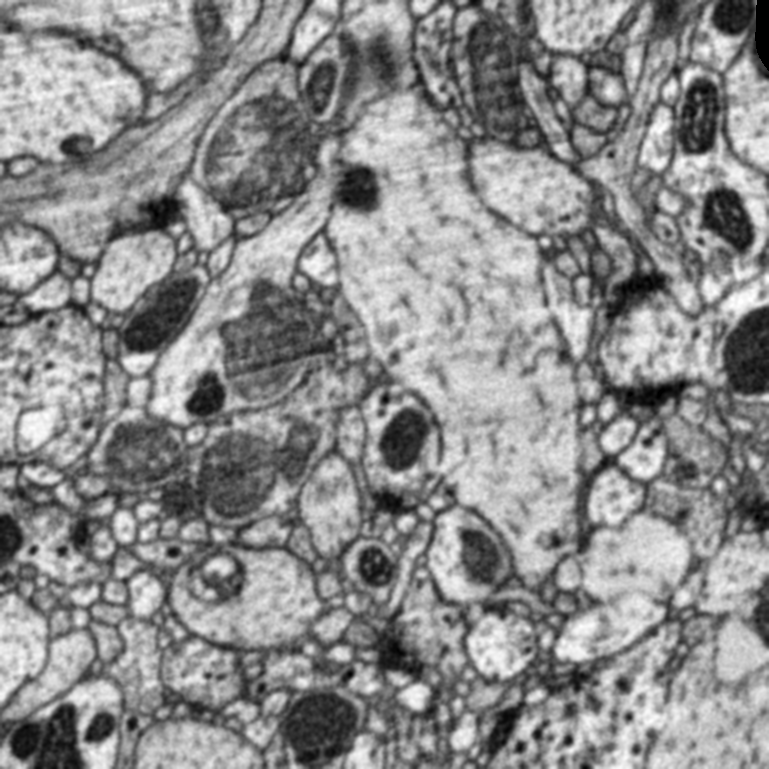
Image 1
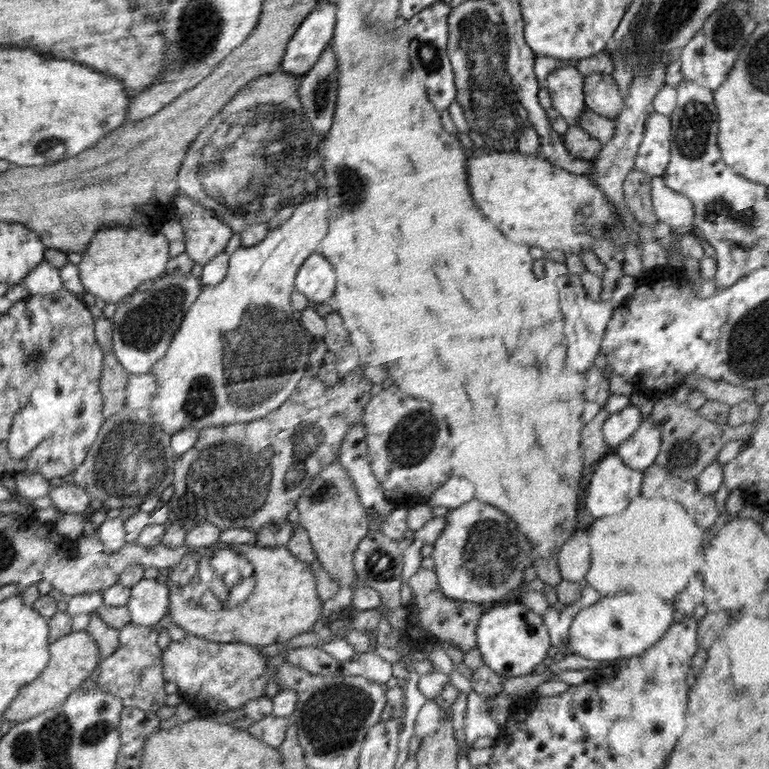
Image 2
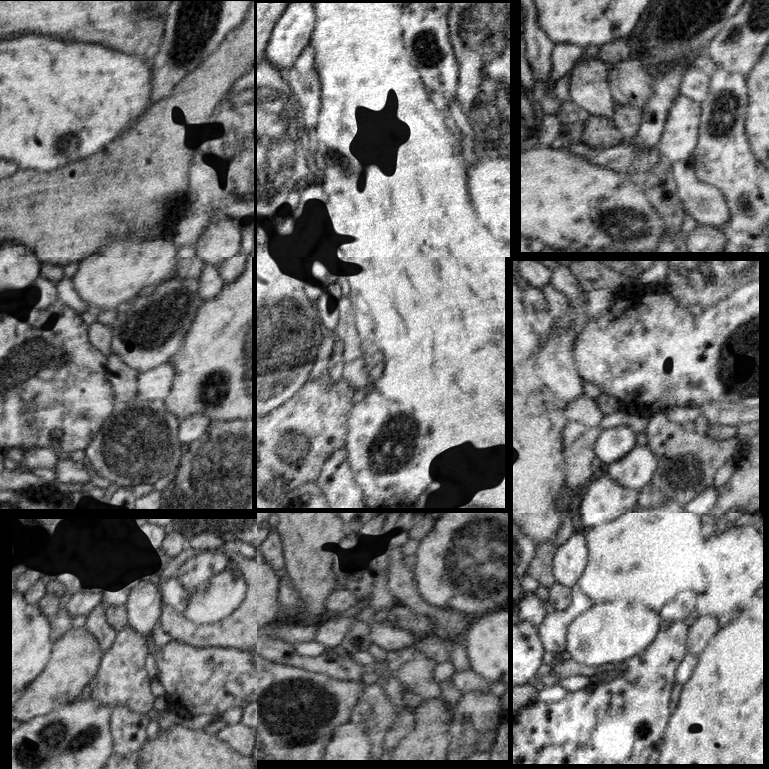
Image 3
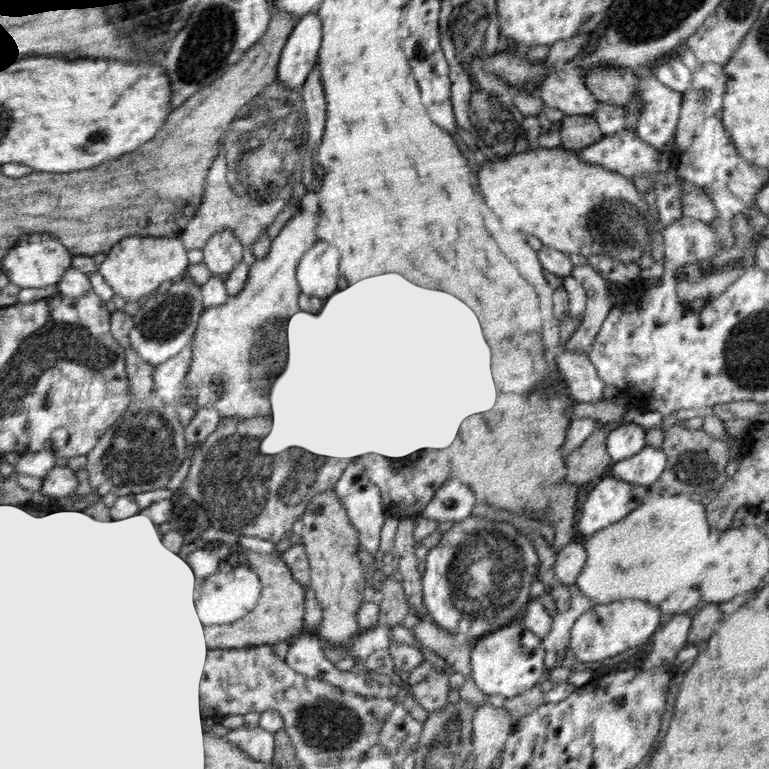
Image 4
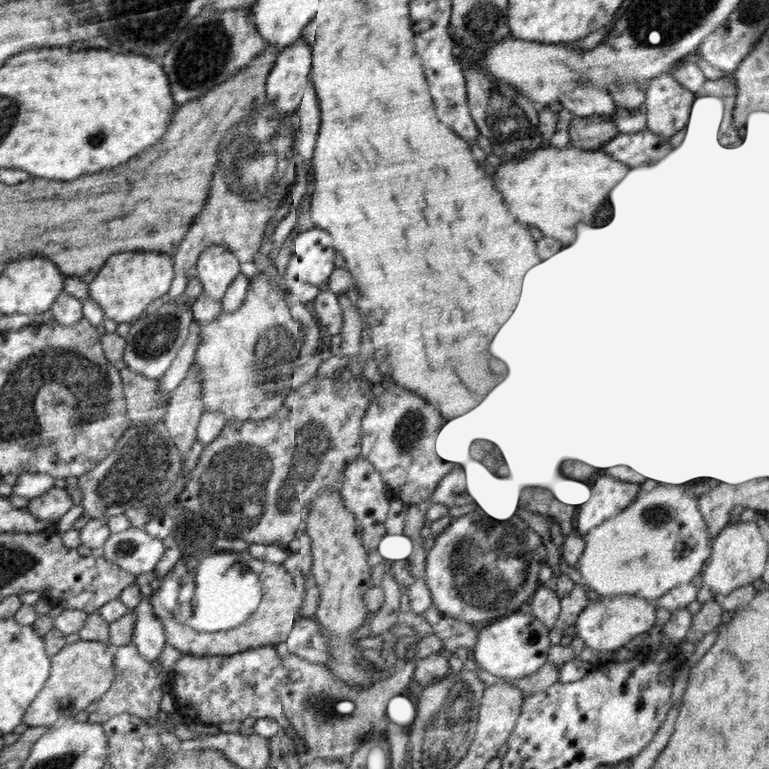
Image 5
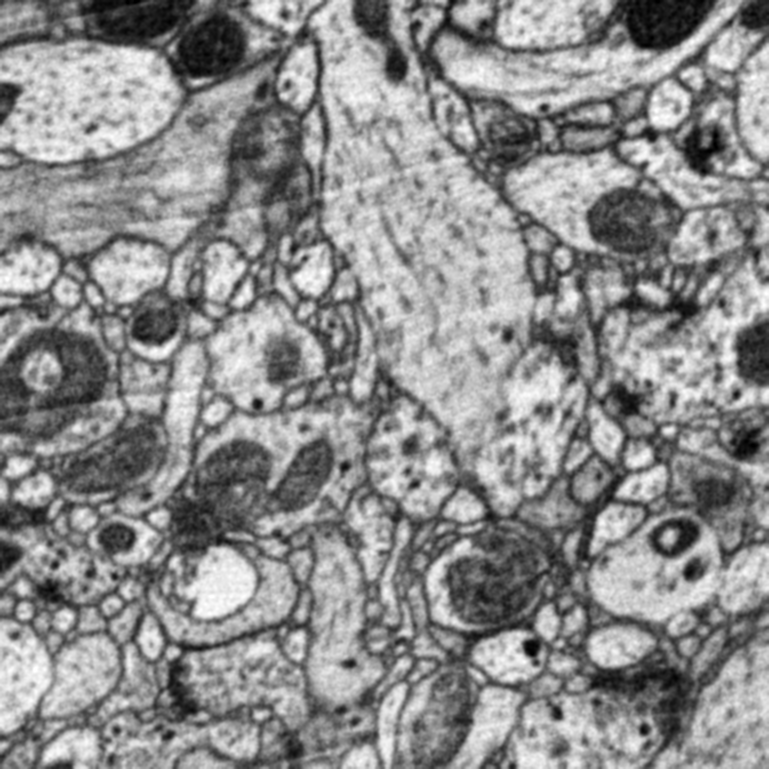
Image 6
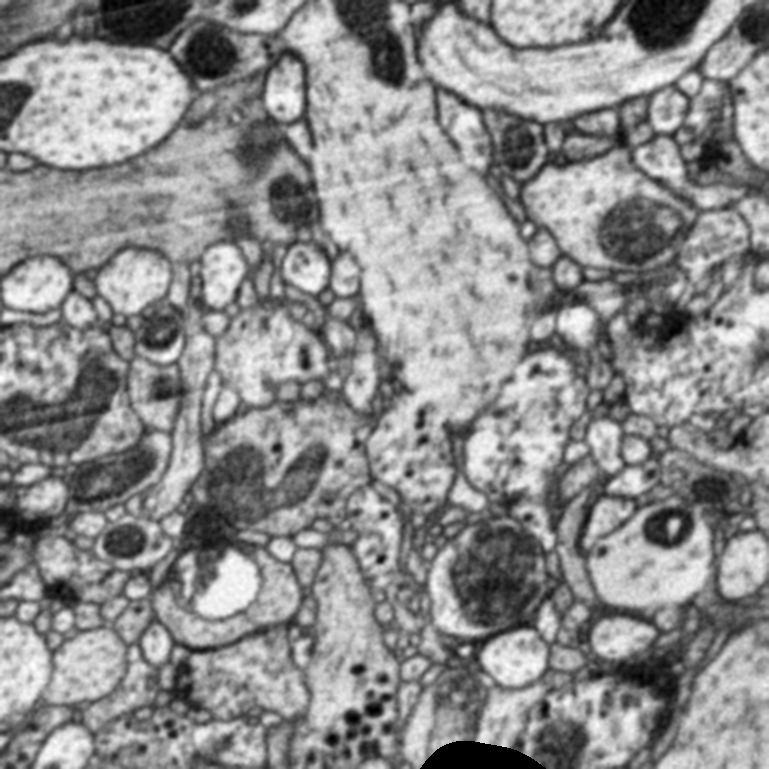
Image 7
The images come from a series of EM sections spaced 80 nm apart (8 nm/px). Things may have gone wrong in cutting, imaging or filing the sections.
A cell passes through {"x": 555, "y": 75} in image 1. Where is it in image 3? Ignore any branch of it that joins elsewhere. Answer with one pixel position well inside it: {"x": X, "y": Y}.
{"x": 591, "y": 91}

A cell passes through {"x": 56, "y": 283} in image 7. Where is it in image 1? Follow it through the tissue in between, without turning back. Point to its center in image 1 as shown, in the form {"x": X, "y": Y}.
{"x": 20, "y": 258}

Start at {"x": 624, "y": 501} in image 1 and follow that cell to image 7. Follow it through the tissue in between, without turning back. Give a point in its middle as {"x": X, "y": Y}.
{"x": 609, "y": 514}

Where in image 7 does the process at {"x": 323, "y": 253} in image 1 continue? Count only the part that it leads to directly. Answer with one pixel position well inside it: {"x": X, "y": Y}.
{"x": 305, "y": 267}

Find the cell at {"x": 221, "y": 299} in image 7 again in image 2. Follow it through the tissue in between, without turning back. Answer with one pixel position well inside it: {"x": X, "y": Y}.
{"x": 207, "y": 234}

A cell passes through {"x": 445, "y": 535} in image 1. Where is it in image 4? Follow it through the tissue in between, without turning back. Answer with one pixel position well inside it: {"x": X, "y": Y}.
{"x": 480, "y": 576}

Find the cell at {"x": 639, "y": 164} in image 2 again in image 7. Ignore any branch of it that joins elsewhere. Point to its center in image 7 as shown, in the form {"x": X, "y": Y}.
{"x": 668, "y": 108}

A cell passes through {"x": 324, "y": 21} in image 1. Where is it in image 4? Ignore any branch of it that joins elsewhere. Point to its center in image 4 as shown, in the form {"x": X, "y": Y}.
{"x": 301, "y": 54}

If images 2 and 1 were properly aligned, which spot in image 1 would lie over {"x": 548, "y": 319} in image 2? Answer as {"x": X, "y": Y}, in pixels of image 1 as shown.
{"x": 538, "y": 321}

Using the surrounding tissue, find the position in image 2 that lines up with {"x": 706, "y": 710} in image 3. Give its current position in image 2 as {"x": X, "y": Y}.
{"x": 724, "y": 708}

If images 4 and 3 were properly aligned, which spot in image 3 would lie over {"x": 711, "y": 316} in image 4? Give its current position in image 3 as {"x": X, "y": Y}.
{"x": 709, "y": 323}

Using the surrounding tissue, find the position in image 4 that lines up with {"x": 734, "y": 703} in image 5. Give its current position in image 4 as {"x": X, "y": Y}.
{"x": 729, "y": 710}

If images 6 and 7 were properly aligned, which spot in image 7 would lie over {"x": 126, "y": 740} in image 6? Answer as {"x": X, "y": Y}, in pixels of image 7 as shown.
{"x": 125, "y": 735}

